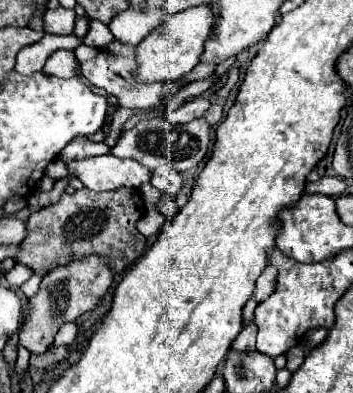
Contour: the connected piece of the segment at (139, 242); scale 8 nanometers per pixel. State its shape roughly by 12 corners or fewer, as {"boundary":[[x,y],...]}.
{"boundary":[[135,188],[33,212],[17,262],[45,276],[87,254],[113,272],[145,250]]}

